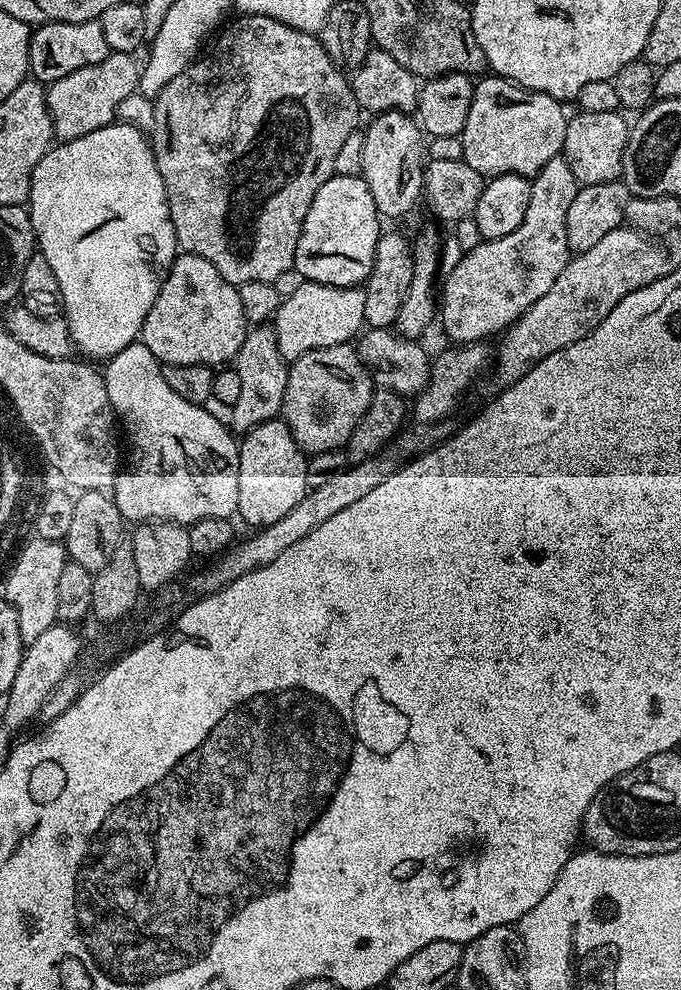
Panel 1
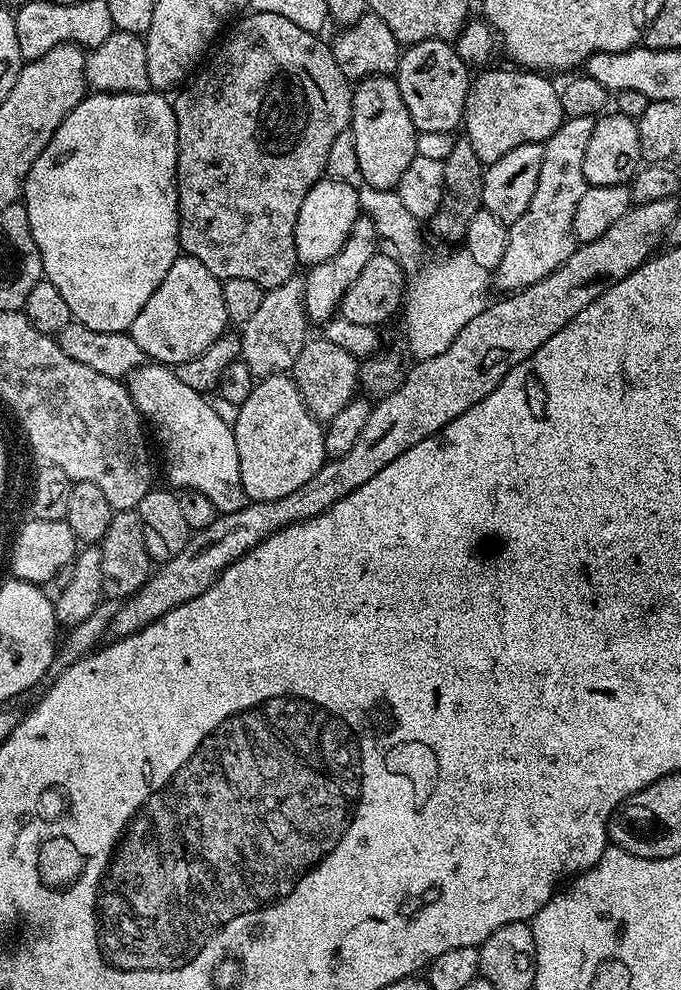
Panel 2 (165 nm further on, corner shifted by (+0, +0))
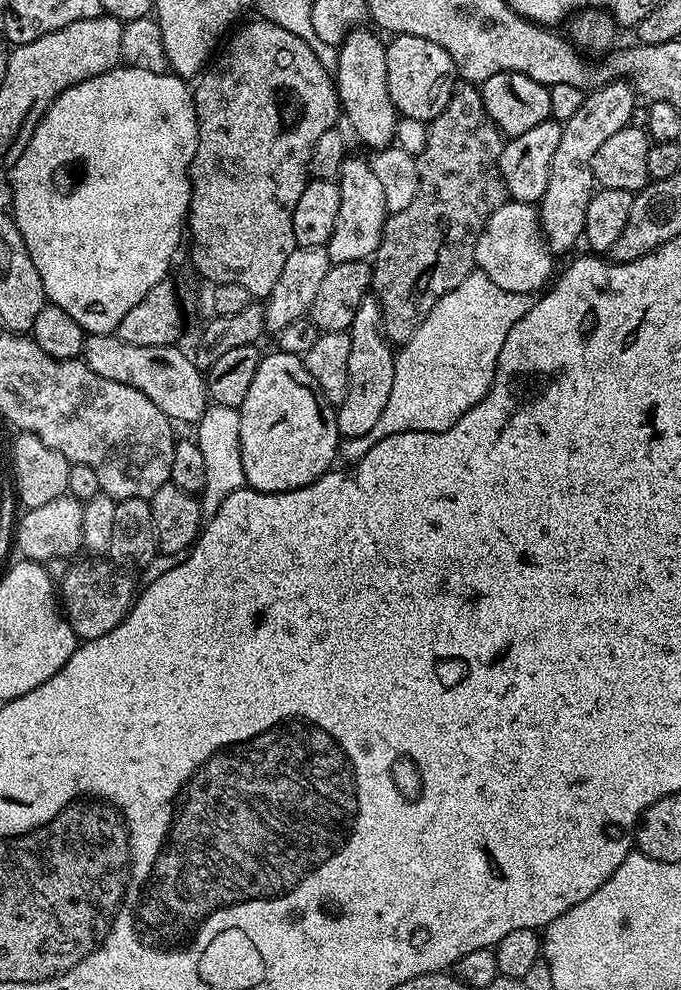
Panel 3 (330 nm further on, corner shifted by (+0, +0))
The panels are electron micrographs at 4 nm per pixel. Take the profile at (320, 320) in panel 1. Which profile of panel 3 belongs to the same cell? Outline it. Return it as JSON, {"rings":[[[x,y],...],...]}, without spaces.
{"rings":[[[355,154],[344,161],[338,177],[338,218],[326,245],[333,264],[368,260],[375,256],[382,242],[382,230],[390,215],[382,185],[374,174],[371,163]]]}

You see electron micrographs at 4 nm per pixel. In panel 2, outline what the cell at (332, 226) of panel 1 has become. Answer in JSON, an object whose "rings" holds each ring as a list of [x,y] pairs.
{"rings":[[[331,178],[320,179],[306,194],[302,210],[298,210],[298,222],[294,226],[297,261],[301,265],[311,266],[338,254],[361,214],[360,194],[355,183]]]}

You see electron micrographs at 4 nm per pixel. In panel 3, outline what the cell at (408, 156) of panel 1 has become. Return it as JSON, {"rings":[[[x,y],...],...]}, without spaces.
{"rings":[[[368,26],[347,32],[344,41],[338,46],[334,69],[336,93],[340,99],[343,119],[348,119],[349,126],[356,131],[357,138],[368,150],[386,148],[395,141],[398,119],[394,102],[390,102],[390,86],[386,86],[386,44],[375,34]]]}

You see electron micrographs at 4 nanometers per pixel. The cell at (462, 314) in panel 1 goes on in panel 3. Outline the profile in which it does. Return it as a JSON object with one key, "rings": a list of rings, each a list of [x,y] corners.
{"rings":[[[611,80],[601,88],[593,88],[585,95],[582,107],[574,118],[563,121],[562,139],[554,150],[554,162],[550,162],[550,182],[546,182],[546,194],[538,202],[538,219],[545,244],[553,254],[568,252],[581,243],[586,226],[586,206],[594,191],[592,163],[602,142],[610,134],[629,127],[630,114],[638,104],[638,93],[629,81]]]}

